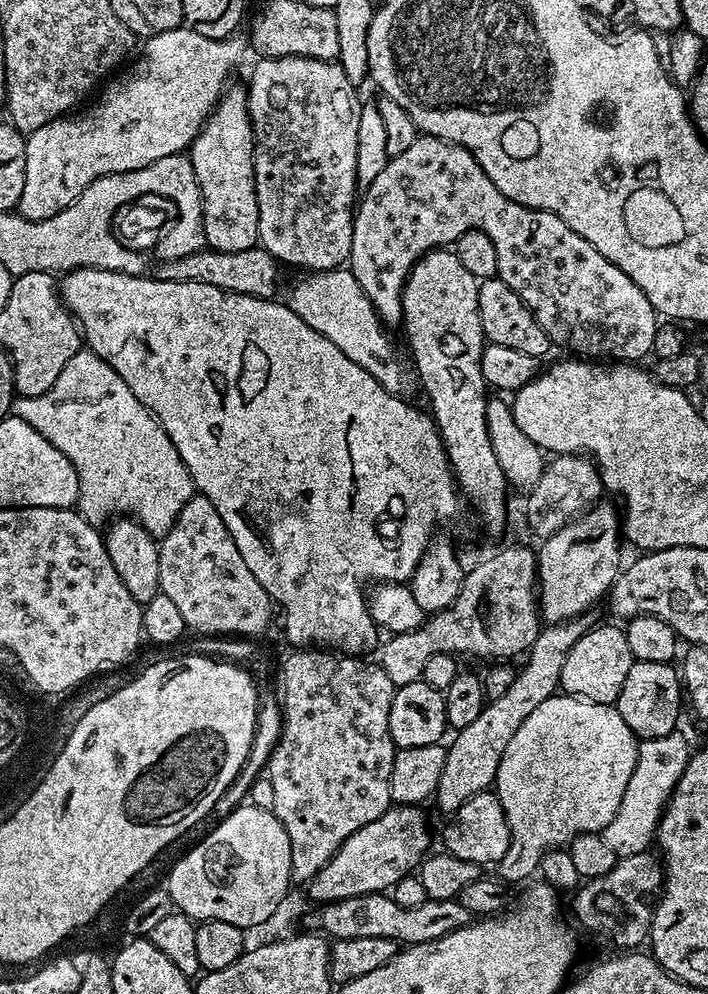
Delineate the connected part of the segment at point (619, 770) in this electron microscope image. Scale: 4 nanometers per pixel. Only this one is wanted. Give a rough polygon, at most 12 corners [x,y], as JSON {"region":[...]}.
{"region":[[546,698],[500,782],[548,780],[514,812],[508,882],[549,848],[603,833],[637,736],[613,705]]}

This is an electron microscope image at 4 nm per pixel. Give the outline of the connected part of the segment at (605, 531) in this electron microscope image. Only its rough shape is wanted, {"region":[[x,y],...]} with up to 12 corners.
{"region":[[597,502],[538,548],[545,625],[583,616],[622,569],[618,508]]}

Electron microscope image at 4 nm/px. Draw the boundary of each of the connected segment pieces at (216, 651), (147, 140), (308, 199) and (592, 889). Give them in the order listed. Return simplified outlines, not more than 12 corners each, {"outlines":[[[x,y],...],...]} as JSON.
{"outlines":[[[192,638],[187,651],[248,669],[256,729],[213,821],[245,803],[280,737],[280,703],[268,660],[248,638]],[[147,37],[85,112],[27,133],[19,215],[191,149],[246,52]],[[255,61],[259,247],[347,261],[361,97],[342,66]],[[647,851],[575,893],[576,920],[616,950],[649,939],[664,887]]]}

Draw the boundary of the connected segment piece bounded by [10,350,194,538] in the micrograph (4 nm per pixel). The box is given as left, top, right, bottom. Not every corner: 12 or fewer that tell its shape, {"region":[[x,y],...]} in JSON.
{"region":[[74,354],[10,412],[70,458],[92,524],[163,538],[190,470],[116,371]]}

